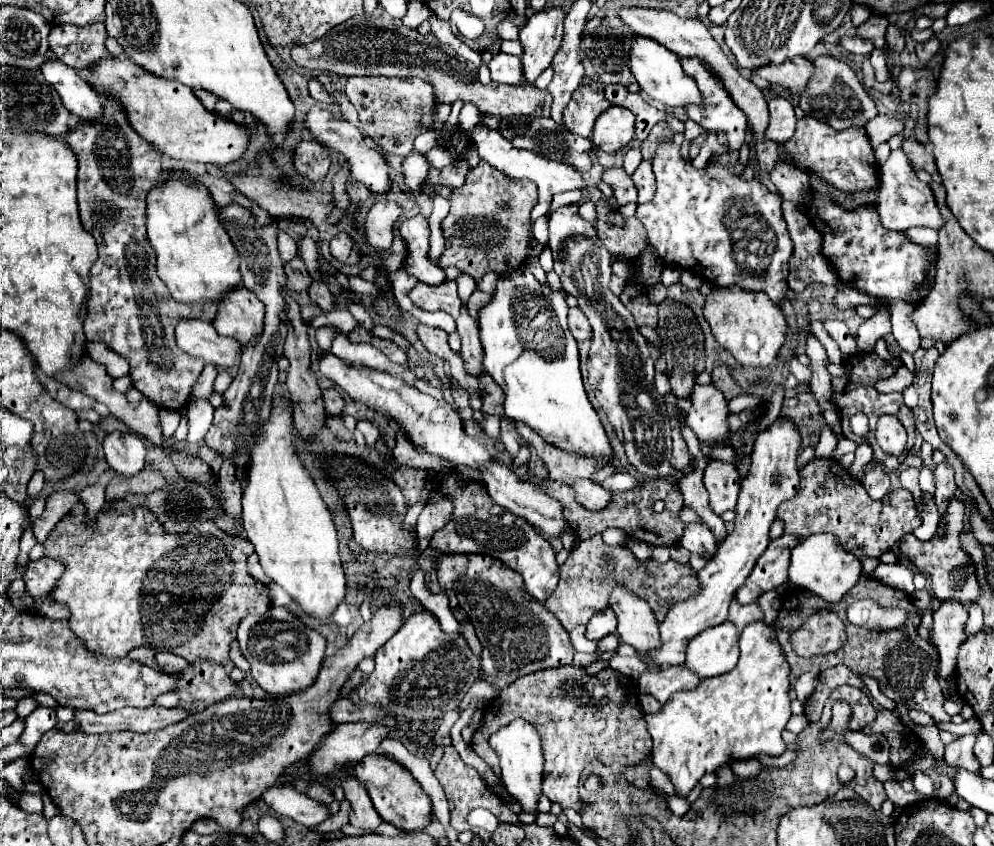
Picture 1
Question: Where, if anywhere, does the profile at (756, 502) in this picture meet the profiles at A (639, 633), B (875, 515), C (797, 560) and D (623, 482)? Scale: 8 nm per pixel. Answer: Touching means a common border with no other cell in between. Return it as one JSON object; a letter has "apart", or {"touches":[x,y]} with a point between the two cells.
{"A":{"touches":[659,639]},"B":{"touches":[792,497]},"C":"apart","D":"apart"}

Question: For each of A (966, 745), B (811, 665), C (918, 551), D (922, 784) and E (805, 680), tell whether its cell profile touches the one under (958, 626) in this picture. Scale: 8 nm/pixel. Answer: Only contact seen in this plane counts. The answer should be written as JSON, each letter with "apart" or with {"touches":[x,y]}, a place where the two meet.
{"A":"apart","B":{"touches":[938,657]},"C":{"touches":[956,600]},"D":"apart","E":"apart"}

